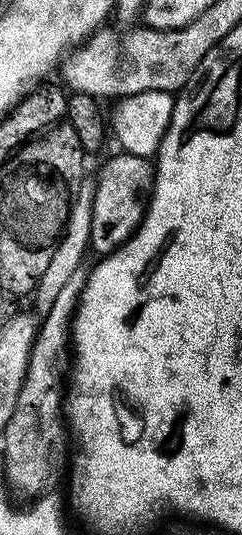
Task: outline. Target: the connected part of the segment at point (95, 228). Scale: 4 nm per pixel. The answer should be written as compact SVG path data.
M118 151L95 175L95 202L91 206L89 247L97 254L116 252L133 237L153 197L155 164L150 157Z

